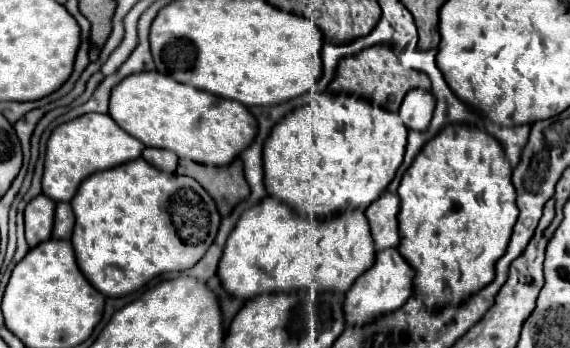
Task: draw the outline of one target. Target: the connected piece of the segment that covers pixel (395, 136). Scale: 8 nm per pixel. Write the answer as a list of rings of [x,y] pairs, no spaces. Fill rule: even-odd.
[[[319,92],[309,104],[299,106],[283,116],[267,136],[263,146],[265,186],[271,196],[281,198],[311,218],[327,218],[341,210],[367,208],[393,180],[397,168],[403,162],[405,146],[407,128],[401,122],[399,112],[381,110],[381,106],[355,98],[353,94]]]

